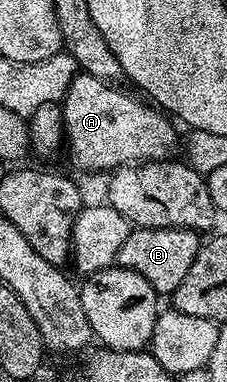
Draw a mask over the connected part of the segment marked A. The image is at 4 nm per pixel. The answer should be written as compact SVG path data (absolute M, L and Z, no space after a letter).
M82 72L76 74L69 84L67 95L61 103L65 154L71 157L77 169L114 172L120 166L162 162L170 159L174 155L171 153L177 150L176 123L164 111L148 104L142 97L134 93L126 94L119 89L123 88Z

